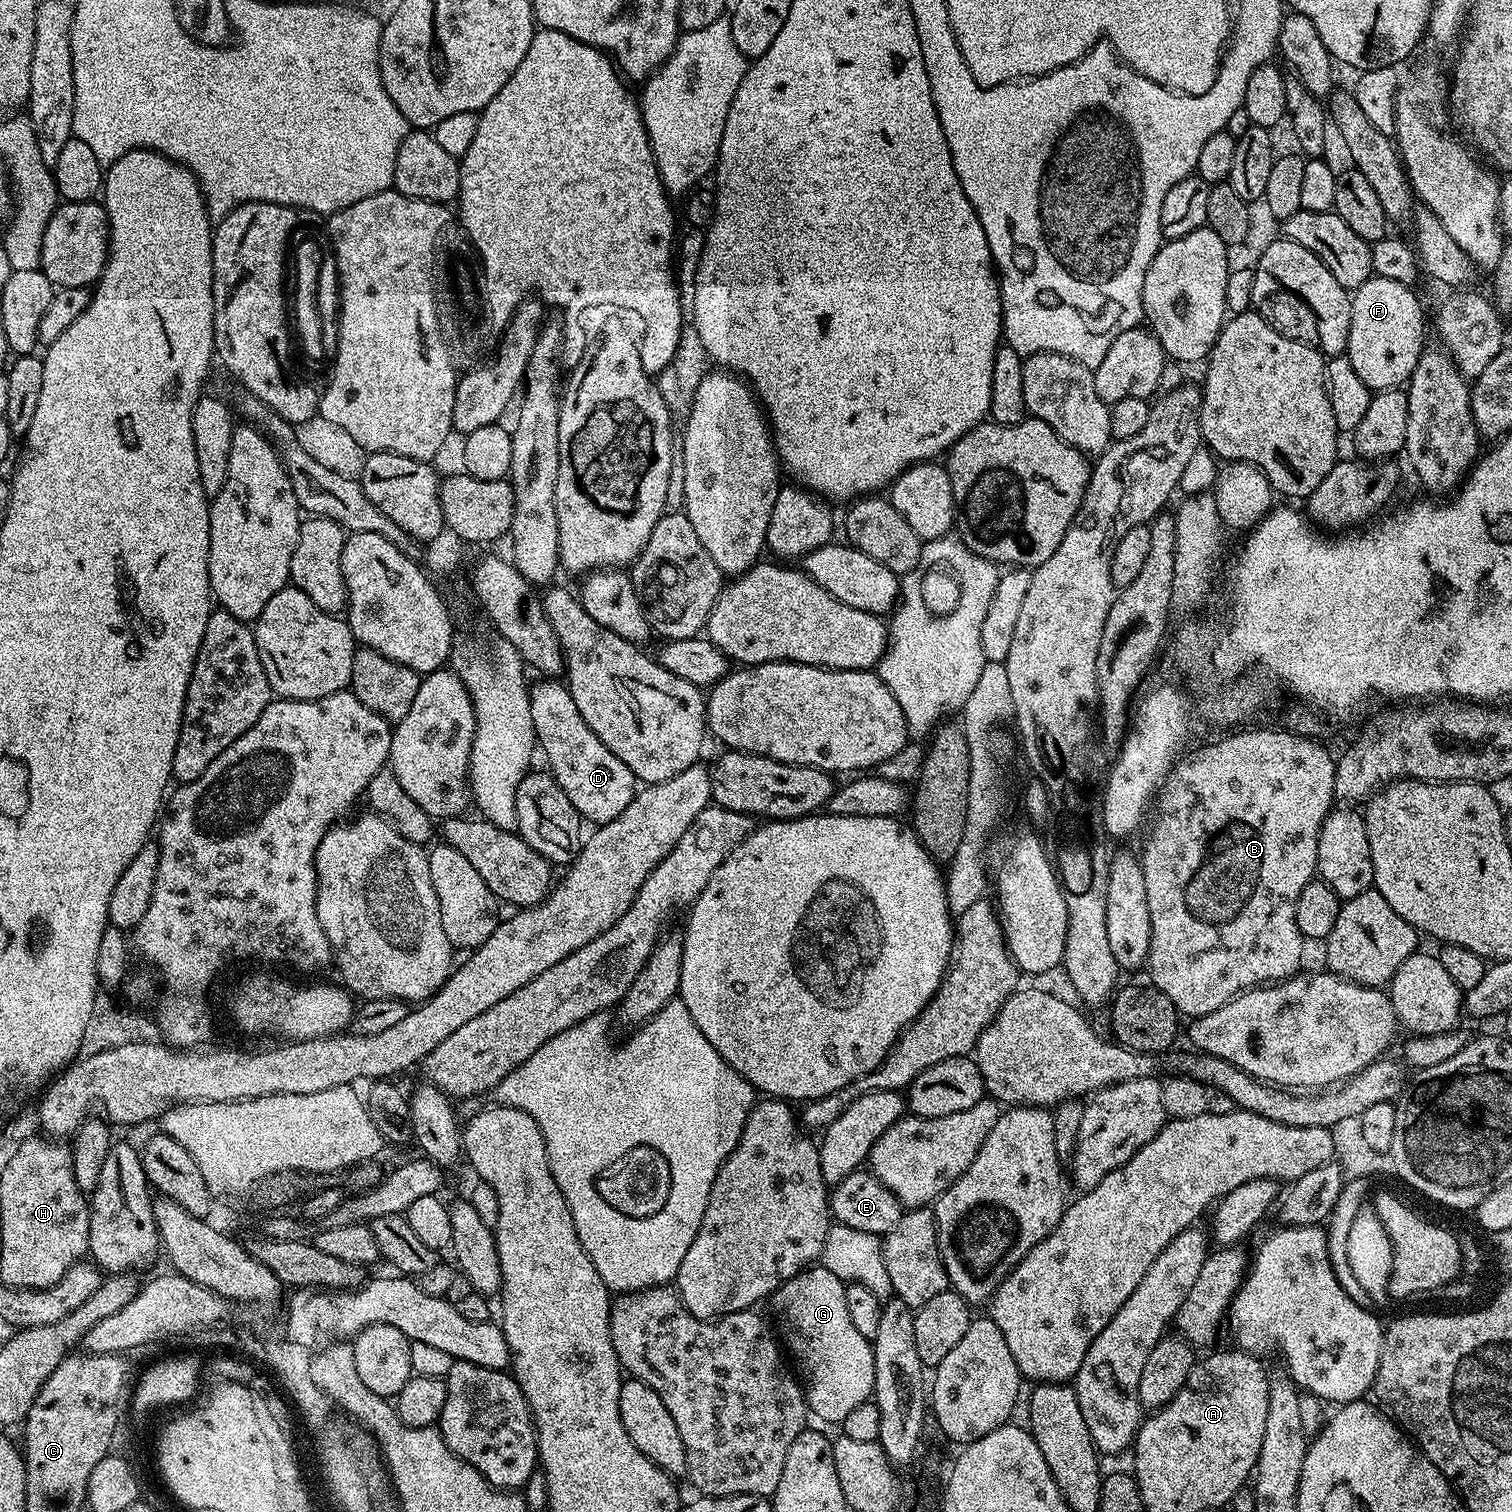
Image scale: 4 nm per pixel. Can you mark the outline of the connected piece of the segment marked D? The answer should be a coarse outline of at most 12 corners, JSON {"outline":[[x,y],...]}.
{"outline":[[559,679],[530,688],[539,751],[587,823],[618,818],[630,766]]}

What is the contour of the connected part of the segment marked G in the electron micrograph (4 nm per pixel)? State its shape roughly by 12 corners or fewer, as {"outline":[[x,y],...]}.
{"outline":[[822,1266],[770,1297],[809,1413],[843,1425],[875,1390],[873,1341]]}

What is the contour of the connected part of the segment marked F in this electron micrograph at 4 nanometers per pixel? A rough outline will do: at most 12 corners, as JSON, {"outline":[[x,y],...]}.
{"outline":[[1373,274],[1351,293],[1350,366],[1400,388],[1426,347],[1413,289]]}

